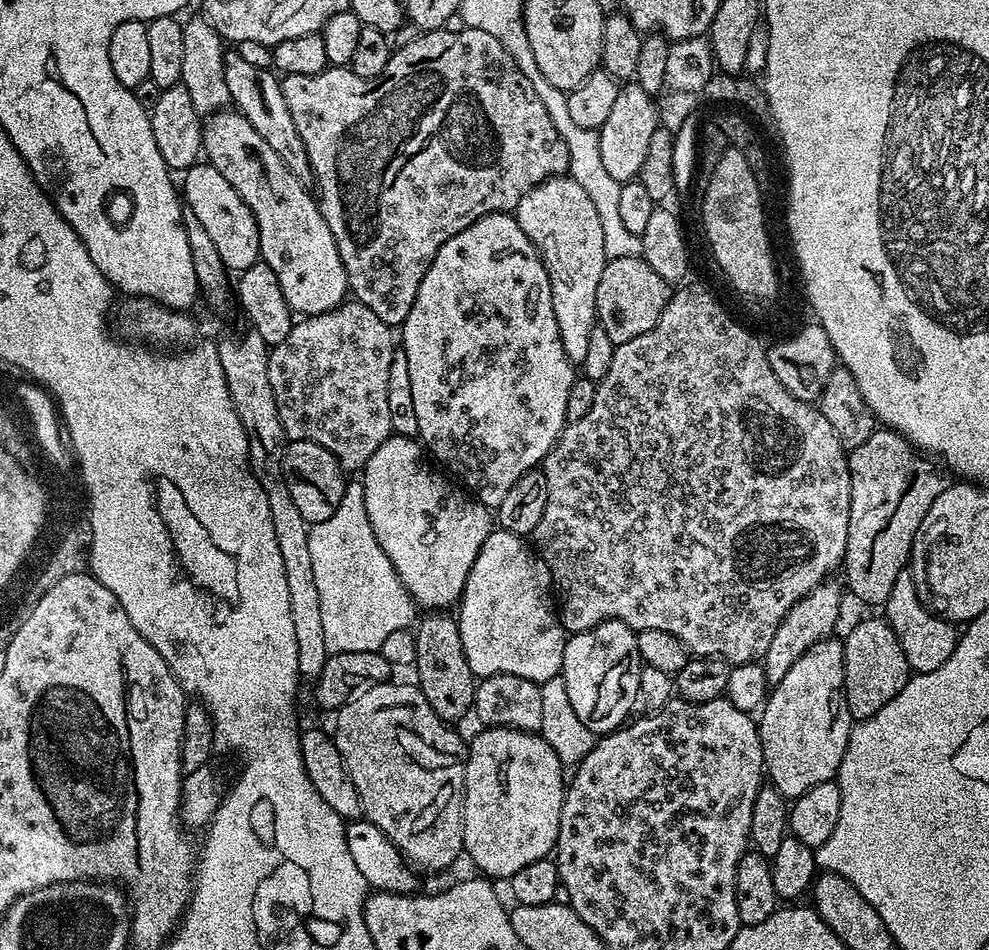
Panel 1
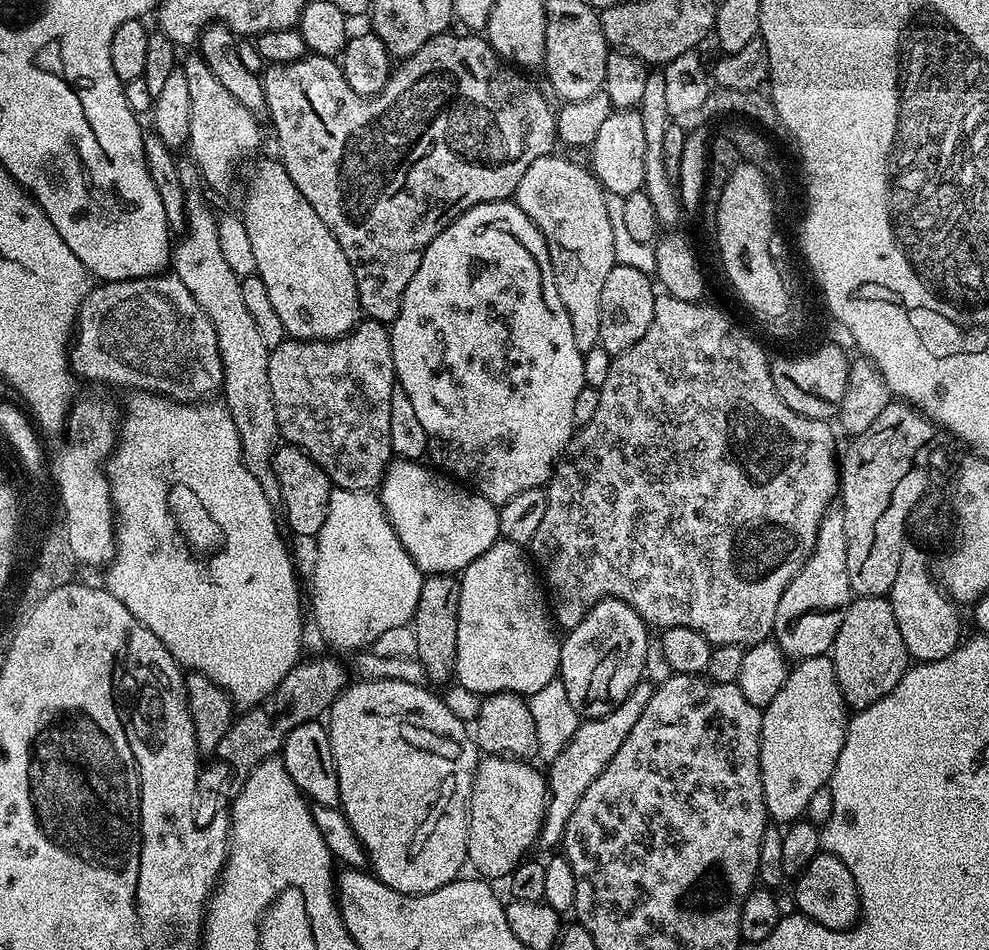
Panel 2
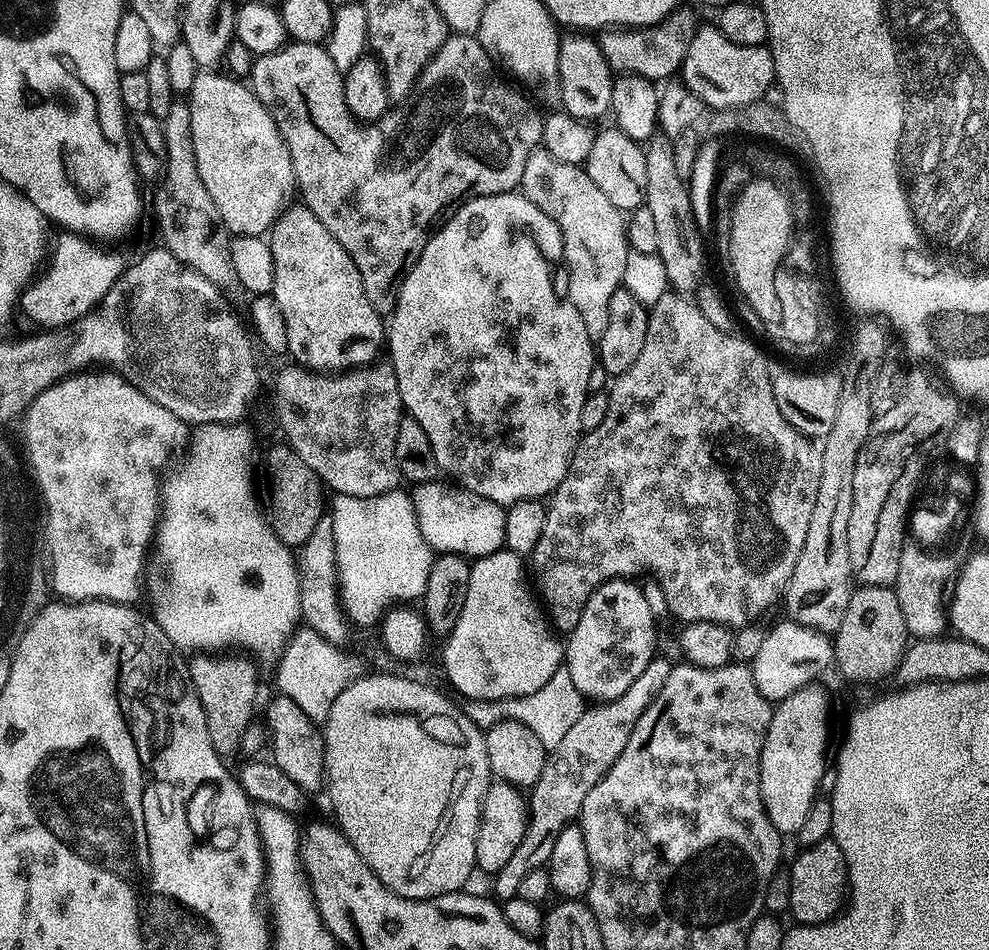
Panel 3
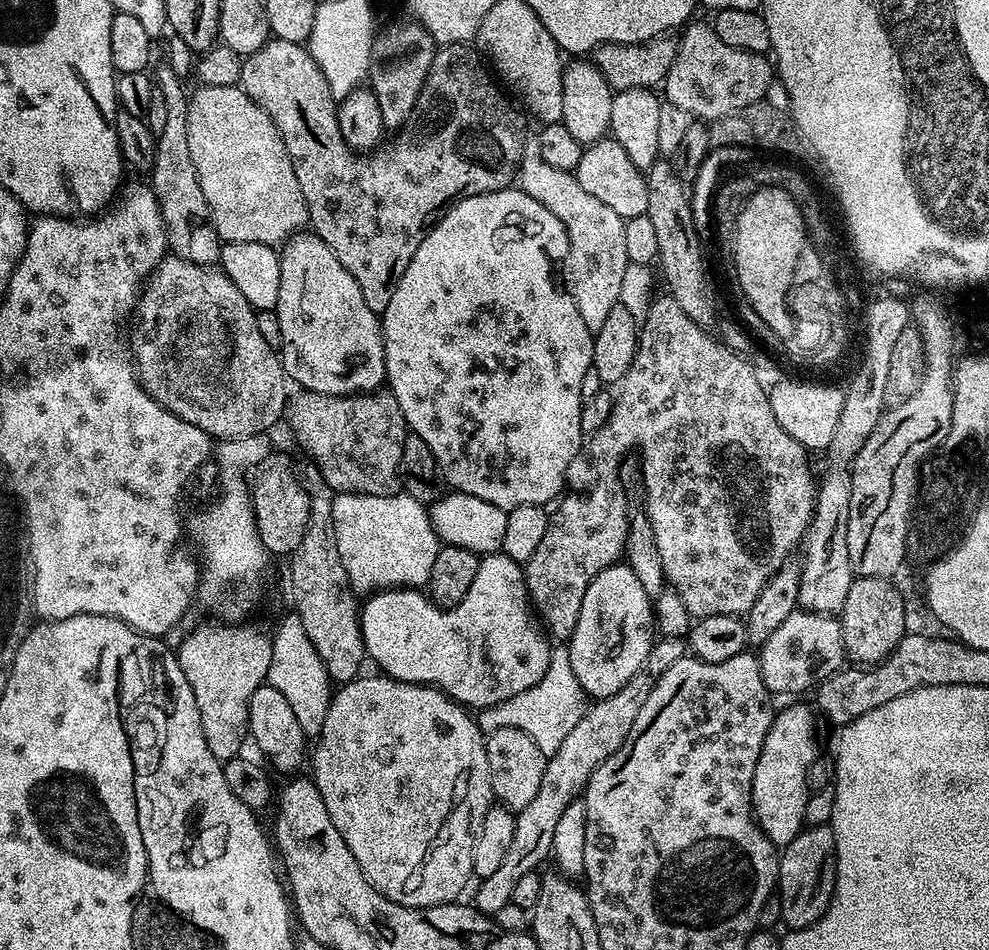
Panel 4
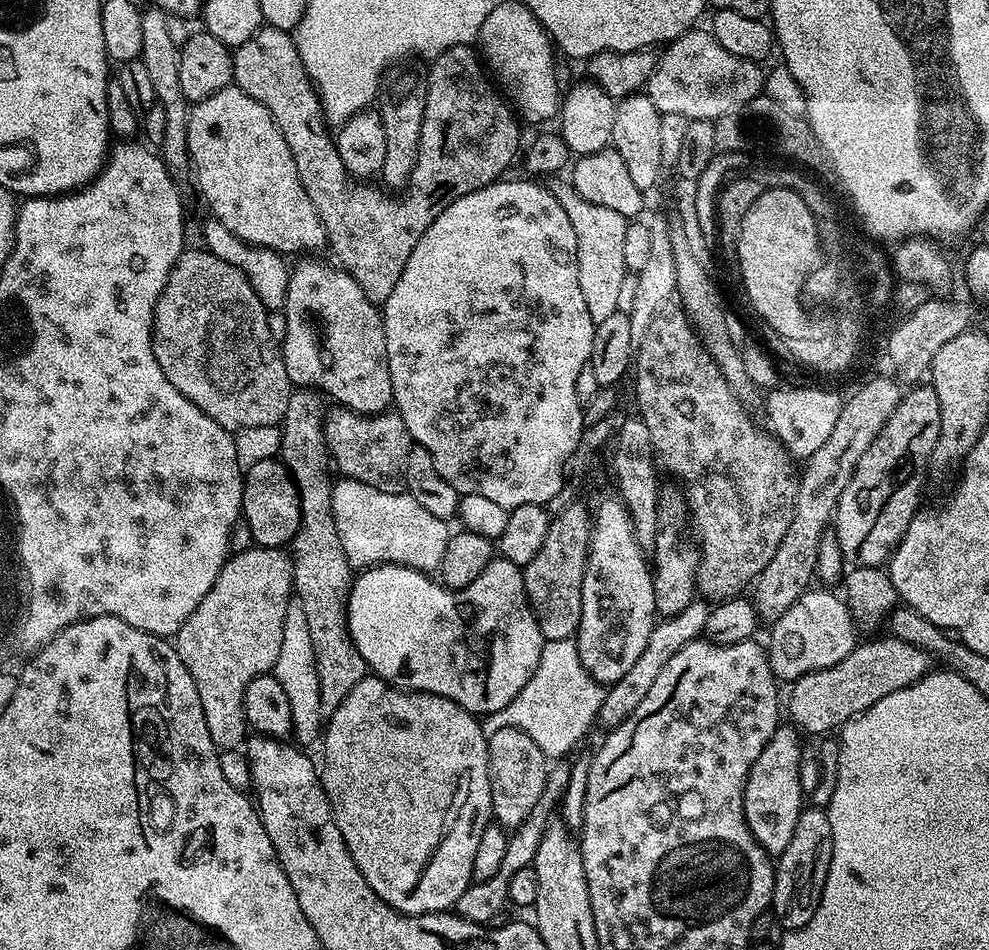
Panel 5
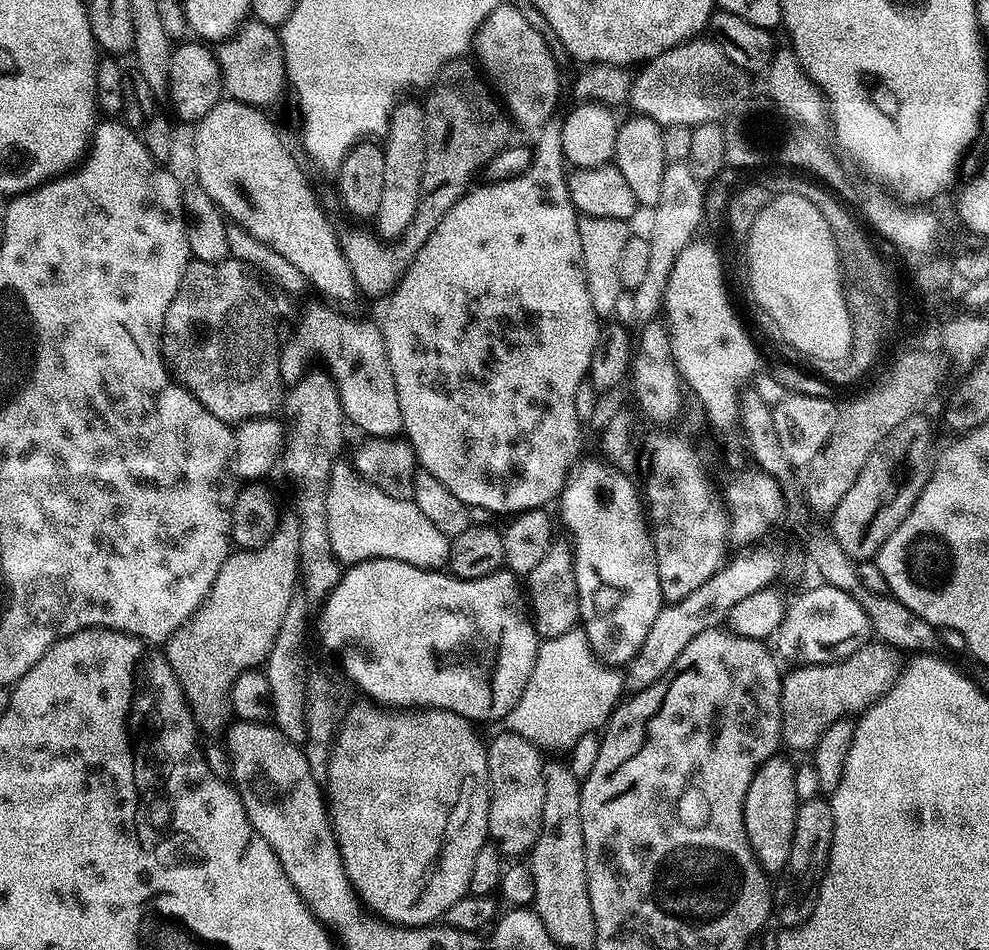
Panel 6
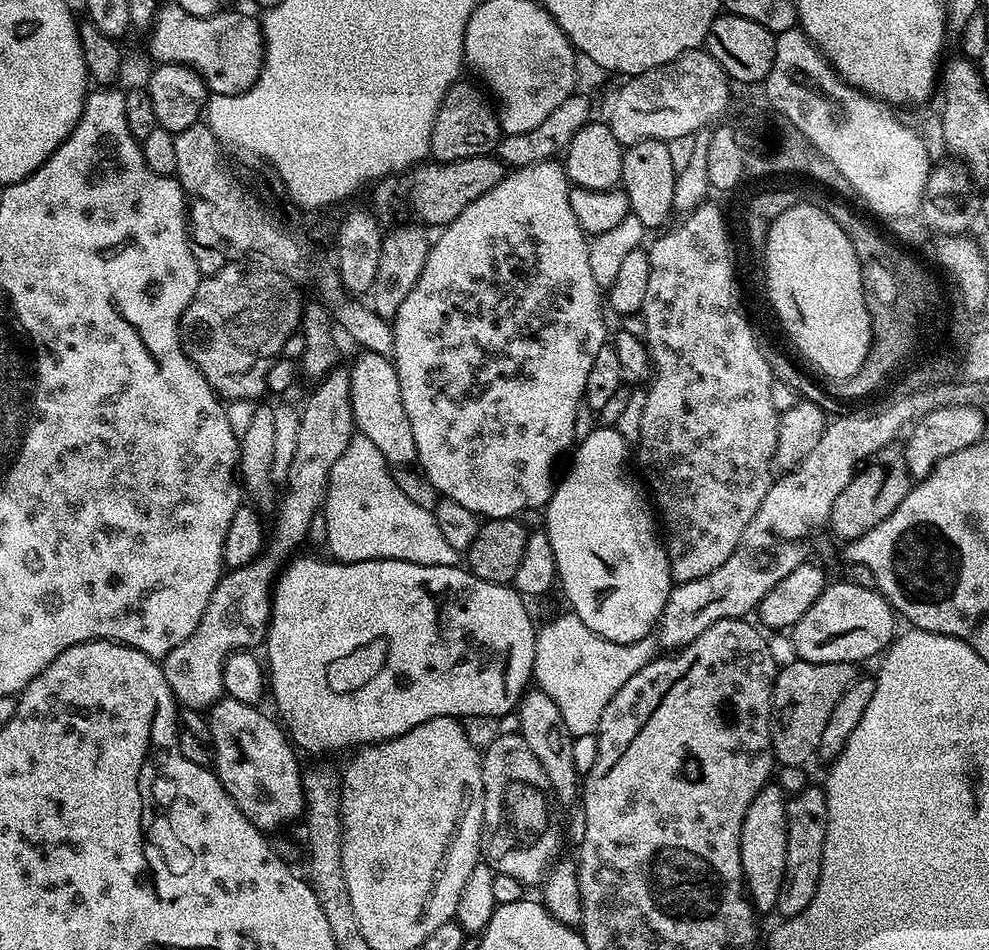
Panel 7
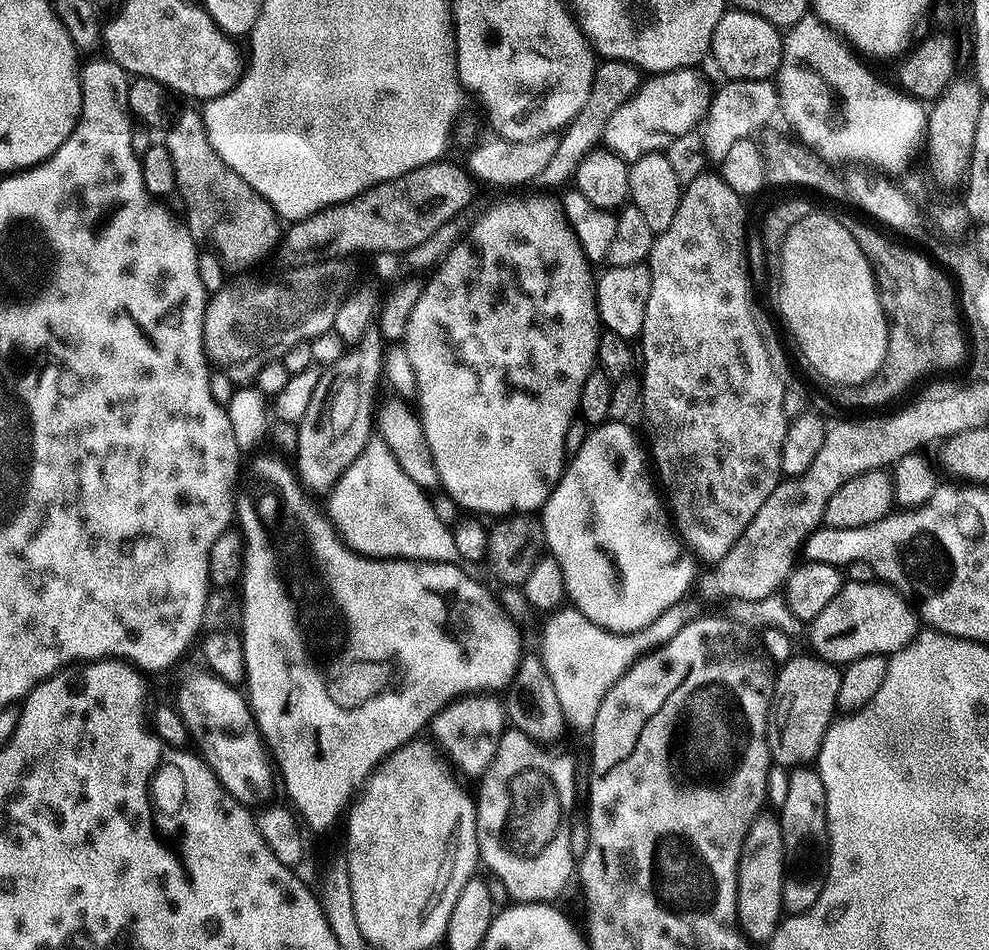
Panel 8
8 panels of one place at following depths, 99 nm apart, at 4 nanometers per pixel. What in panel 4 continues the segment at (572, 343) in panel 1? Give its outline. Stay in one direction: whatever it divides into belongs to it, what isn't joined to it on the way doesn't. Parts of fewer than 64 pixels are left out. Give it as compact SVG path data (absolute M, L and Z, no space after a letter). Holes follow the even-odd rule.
M535 142L525 143L518 187L520 191L530 194L530 198L542 202L542 206L546 206L546 210L550 210L550 214L562 222L568 235L567 291L578 306L578 314L582 314L582 322L586 322L593 334L600 332L610 310L620 303L619 291L629 264L624 219L614 214L610 206L598 202L598 198L594 198L594 194L590 194L582 182L578 182L575 174L558 170L558 166L550 166L550 162L542 158Z

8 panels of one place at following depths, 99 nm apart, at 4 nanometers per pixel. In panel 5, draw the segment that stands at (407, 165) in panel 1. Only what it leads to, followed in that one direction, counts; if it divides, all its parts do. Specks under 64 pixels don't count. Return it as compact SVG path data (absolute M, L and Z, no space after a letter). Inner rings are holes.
M265 26L232 52L235 87L250 94L250 98L262 102L262 106L270 110L282 138L286 138L286 146L290 146L290 154L294 154L294 166L298 166L298 178L302 178L302 186L306 186L306 194L310 194L310 202L314 202L314 210L318 210L318 218L322 218L322 226L328 235L327 247L332 248L336 255L335 263L350 273L354 282L362 286L362 294L366 294L369 302L377 306L384 305L394 286L398 286L398 278L402 278L402 270L406 270L406 262L410 254L414 254L414 246L418 246L418 238L426 234L430 222L434 222L434 218L438 218L438 214L442 214L442 210L446 210L446 206L458 198L485 188L488 184L495 184L507 173L504 171L511 166L516 151L518 156L522 148L521 125L516 124L517 117L509 101L497 91L493 81L486 75L485 65L475 47L459 44L447 48L429 64L432 65L428 68L428 76L426 72L426 106L422 114L418 154L408 184L395 200L392 197L395 195L389 194L383 187L375 188L372 182L358 182L355 176L344 169L336 141L330 132L328 136L330 128L324 119L324 109L320 107L320 97L302 66L295 39L289 33Z

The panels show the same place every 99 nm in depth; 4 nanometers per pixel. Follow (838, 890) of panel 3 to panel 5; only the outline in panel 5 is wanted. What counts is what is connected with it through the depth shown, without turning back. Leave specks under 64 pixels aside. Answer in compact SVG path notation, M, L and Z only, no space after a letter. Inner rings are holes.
M805 807L798 818L798 826L794 826L794 838L790 838L790 846L782 850L775 861L776 885L772 891L770 911L784 930L801 928L814 918L814 910L818 910L818 902L822 898L822 890L826 886L826 874L830 870L832 857L832 827L827 811L822 808Z

